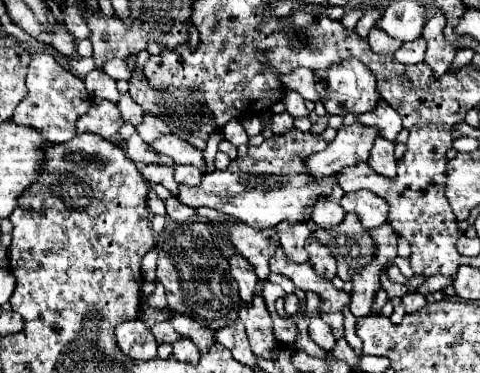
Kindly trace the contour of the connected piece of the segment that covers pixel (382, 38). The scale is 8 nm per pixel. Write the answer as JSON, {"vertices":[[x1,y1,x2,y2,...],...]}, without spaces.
{"vertices":[[373,27,373,29,369,31,367,41,369,41,369,45,373,47,373,51,377,51,377,53,381,53,381,55,389,55,389,57,391,57,391,55,395,53,395,49,399,49,399,45,401,45,401,41,391,39,385,31,381,31,381,29,377,29,377,27]]}

